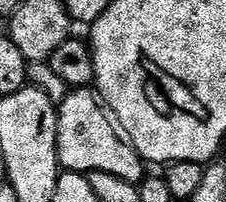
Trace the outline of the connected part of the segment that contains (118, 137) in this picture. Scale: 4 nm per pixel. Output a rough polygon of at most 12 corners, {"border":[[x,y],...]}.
{"border":[[93,88],[57,108],[62,171],[140,184],[147,163]]}

